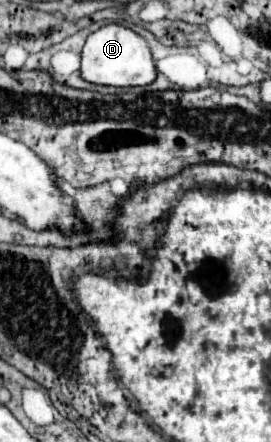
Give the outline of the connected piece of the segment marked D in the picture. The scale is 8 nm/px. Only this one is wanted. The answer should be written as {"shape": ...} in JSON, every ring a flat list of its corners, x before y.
{"shape":[[106,24,88,36,82,50,80,72,86,82,106,86,146,86,152,84,158,76,148,42,122,24]]}

